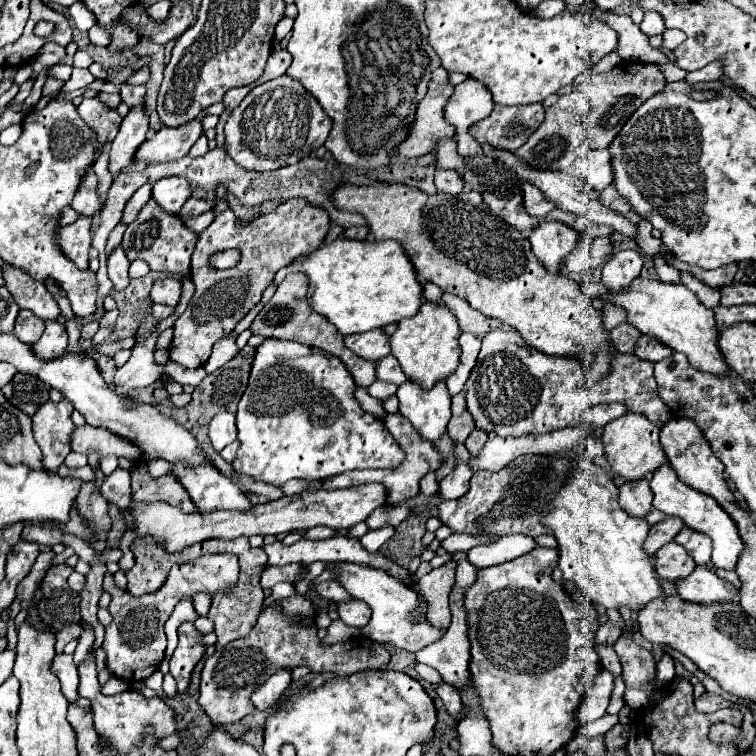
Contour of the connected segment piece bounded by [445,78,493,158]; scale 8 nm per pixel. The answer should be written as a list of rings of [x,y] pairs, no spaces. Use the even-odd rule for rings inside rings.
[[[467,78],[455,86],[453,96],[445,106],[445,118],[457,128],[457,152],[463,158],[481,156],[483,146],[469,134],[469,126],[487,118],[493,110],[491,92],[475,78]]]

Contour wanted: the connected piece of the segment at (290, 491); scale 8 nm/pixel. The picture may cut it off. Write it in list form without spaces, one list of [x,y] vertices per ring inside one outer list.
[[[295,478],[295,480],[289,480],[287,484],[283,484],[283,486],[281,486],[283,494],[287,494],[287,496],[299,494],[299,492],[303,492],[305,488],[309,488],[309,480],[299,480],[299,478]]]

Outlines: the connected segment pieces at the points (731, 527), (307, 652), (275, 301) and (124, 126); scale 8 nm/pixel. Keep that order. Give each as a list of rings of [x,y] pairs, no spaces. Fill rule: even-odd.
[[[665,464],[663,468],[659,468],[653,478],[651,478],[651,490],[655,494],[653,498],[653,506],[661,512],[665,512],[667,516],[677,516],[685,522],[685,526],[697,530],[697,532],[703,532],[707,534],[711,540],[713,540],[713,556],[711,556],[711,562],[715,568],[727,568],[727,570],[733,570],[739,562],[739,556],[743,552],[743,540],[739,536],[739,528],[737,524],[731,520],[731,516],[707,494],[701,494],[697,490],[691,490],[687,484],[683,484],[675,470]]]
[[[299,594],[285,598],[283,608],[281,608],[281,600],[273,600],[259,614],[257,624],[245,638],[227,644],[223,650],[217,650],[213,656],[207,658],[205,668],[201,672],[199,704],[211,718],[213,726],[225,728],[229,724],[237,724],[247,714],[255,712],[255,706],[251,706],[251,692],[255,692],[255,688],[259,688],[259,684],[263,684],[263,680],[267,680],[271,672],[277,672],[277,668],[293,670],[297,666],[307,666],[315,674],[333,672],[337,676],[343,676],[361,670],[383,669],[387,664],[387,650],[381,644],[365,638],[362,638],[362,644],[357,640],[331,644],[331,646],[323,644],[317,640],[317,626],[303,624],[303,618],[297,614],[313,618],[315,608],[309,600],[305,600]]]
[[[291,272],[287,278],[277,286],[277,292],[273,298],[261,308],[261,312],[255,316],[251,324],[253,334],[259,334],[263,338],[279,338],[279,340],[293,340],[311,348],[321,348],[333,356],[337,356],[347,370],[353,374],[357,380],[357,386],[369,386],[375,380],[375,362],[367,362],[359,356],[355,356],[345,344],[343,344],[343,334],[323,316],[311,312],[311,306],[307,304],[307,276],[303,272]]]
[[[133,106],[129,108],[129,114],[123,118],[119,132],[111,146],[111,158],[109,158],[109,170],[113,176],[121,172],[127,164],[131,164],[135,150],[145,140],[145,134],[149,130],[149,116],[147,106]]]

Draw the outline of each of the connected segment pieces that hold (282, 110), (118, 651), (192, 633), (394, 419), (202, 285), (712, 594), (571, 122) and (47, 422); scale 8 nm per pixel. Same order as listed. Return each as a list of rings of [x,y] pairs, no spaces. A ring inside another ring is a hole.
[[[279,76],[255,86],[243,102],[231,112],[225,124],[225,150],[247,170],[277,170],[299,162],[311,150],[325,144],[331,130],[331,118],[319,102],[289,76]]]
[[[205,554],[193,562],[175,564],[161,590],[157,590],[155,594],[145,594],[141,598],[135,598],[129,592],[119,590],[113,582],[113,576],[105,574],[103,590],[113,596],[109,604],[113,622],[105,628],[105,642],[103,642],[103,650],[107,654],[107,670],[115,678],[129,682],[131,680],[139,682],[151,676],[165,656],[163,652],[167,646],[167,638],[163,626],[171,616],[175,604],[185,596],[193,596],[195,592],[209,592],[209,596],[215,596],[219,592],[231,592],[237,580],[239,580],[239,564],[235,554]]]
[[[191,622],[179,626],[179,644],[171,656],[171,674],[177,682],[177,690],[183,694],[189,688],[193,668],[205,654],[205,646],[199,642],[199,632],[193,628]]]
[[[385,414],[381,420],[383,420],[385,428],[391,432],[391,436],[395,440],[399,440],[399,446],[405,452],[405,460],[401,462],[401,466],[395,468],[395,470],[391,470],[391,472],[343,472],[343,474],[331,476],[327,480],[319,480],[319,484],[321,484],[323,490],[335,490],[335,486],[351,488],[351,486],[379,482],[379,484],[383,484],[387,488],[387,504],[401,504],[403,500],[409,500],[411,496],[417,496],[419,494],[419,478],[425,472],[437,470],[441,466],[439,452],[435,450],[433,444],[429,444],[429,442],[425,442],[425,440],[419,438],[419,434],[411,428],[411,424],[405,420],[405,416],[401,416],[401,414]]]
[[[305,200],[283,202],[269,214],[251,220],[245,228],[235,226],[233,210],[225,210],[223,214],[215,216],[211,226],[199,234],[195,252],[191,256],[191,280],[195,284],[195,294],[187,310],[173,324],[169,358],[185,368],[203,366],[211,354],[211,346],[229,334],[237,322],[261,300],[261,294],[273,282],[275,272],[287,266],[293,258],[311,254],[315,248],[319,248],[327,230],[327,212],[323,208],[309,206]],[[229,248],[241,250],[241,262],[229,270],[211,268],[211,256]]]
[[[697,566],[693,574],[685,580],[679,580],[677,594],[695,604],[721,604],[721,602],[737,602],[739,590],[733,588],[731,582],[721,580],[711,568]]]
[[[619,64],[609,72],[595,74],[583,82],[583,90],[571,90],[561,96],[551,108],[547,108],[543,124],[531,138],[517,150],[517,154],[533,168],[567,170],[577,158],[589,150],[607,148],[609,142],[619,134],[627,118],[651,96],[665,88],[667,80],[657,64]]]
[[[51,400],[39,408],[33,416],[33,434],[35,442],[43,452],[43,466],[47,470],[57,470],[63,464],[65,456],[71,452],[69,434],[73,430],[71,422],[73,406],[69,400],[53,404]]]

